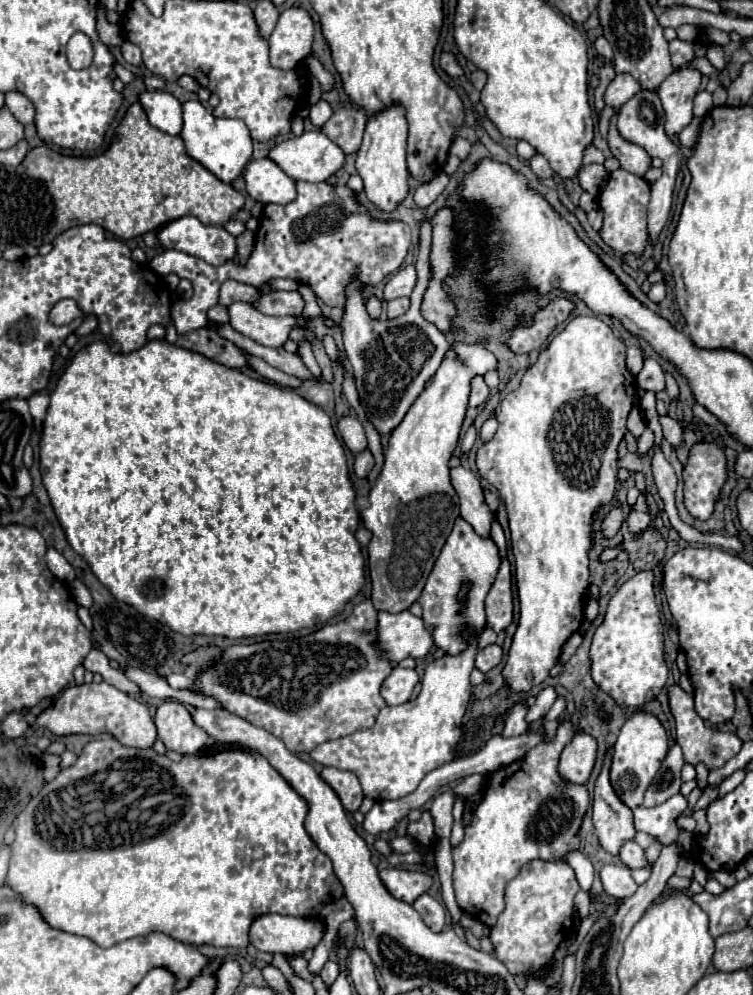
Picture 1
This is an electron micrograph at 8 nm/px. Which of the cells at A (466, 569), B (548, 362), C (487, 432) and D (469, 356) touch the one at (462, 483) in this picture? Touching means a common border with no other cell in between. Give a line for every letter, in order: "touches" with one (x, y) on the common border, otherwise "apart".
A: touches (472, 528)
B: touches (477, 474)
C: apart
D: touches (455, 492)

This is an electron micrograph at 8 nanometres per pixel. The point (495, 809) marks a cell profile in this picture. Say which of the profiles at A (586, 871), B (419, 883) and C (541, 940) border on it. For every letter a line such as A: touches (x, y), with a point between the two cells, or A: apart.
A: touches (569, 853)
B: apart
C: touches (516, 875)

